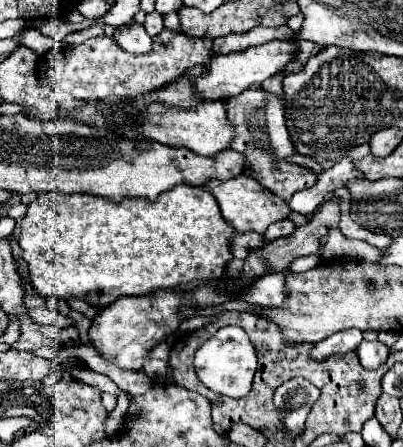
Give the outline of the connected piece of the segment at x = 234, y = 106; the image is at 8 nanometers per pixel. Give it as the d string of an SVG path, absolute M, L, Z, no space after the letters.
M249 88L245 92L241 92L239 96L233 96L225 102L225 110L227 110L227 118L229 124L235 130L233 136L233 150L241 152L247 162L249 162L249 176L253 176L261 186L265 186L267 190L271 190L273 194L281 196L285 202L289 202L289 198L305 188L311 188L317 182L317 174L313 176L311 170L289 164L285 158L297 154L293 142L289 140L289 132L285 126L285 112L283 112L283 102L279 96L265 92L261 88Z

